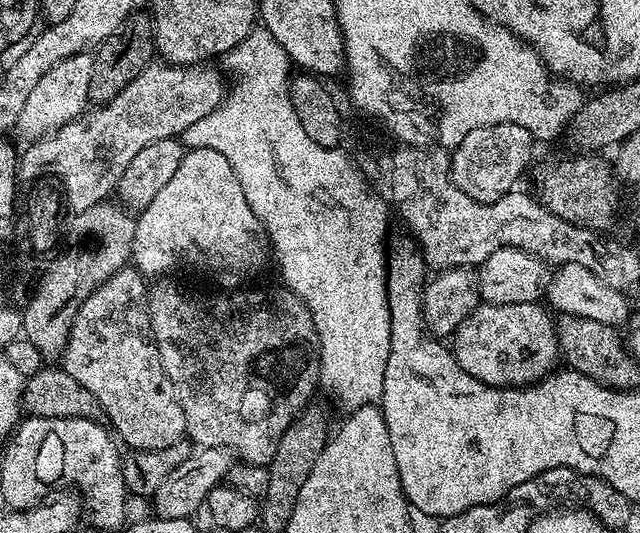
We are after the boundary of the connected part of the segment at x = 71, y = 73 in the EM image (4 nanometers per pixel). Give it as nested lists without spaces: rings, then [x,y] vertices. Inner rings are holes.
[[[84,53],[65,57],[65,61],[57,61],[33,90],[29,97],[25,97],[25,105],[21,109],[21,117],[17,124],[17,131],[27,138],[27,141],[43,139],[57,129],[69,125],[74,119],[80,118],[89,107],[89,77],[93,77],[94,54]]]

